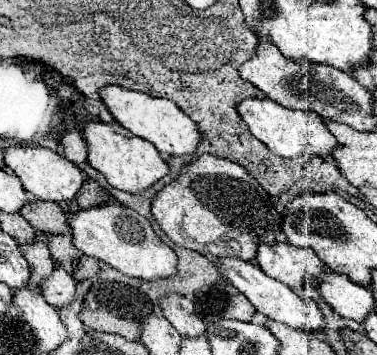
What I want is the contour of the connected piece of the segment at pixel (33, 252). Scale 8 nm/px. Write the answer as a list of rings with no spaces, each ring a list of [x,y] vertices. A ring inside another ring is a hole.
[[[34,241],[30,245],[22,245],[20,251],[24,253],[24,257],[32,269],[32,277],[30,277],[28,287],[40,289],[42,281],[46,281],[50,277],[50,273],[54,271],[54,261],[52,261],[52,255],[48,253],[48,245],[42,241]]]

